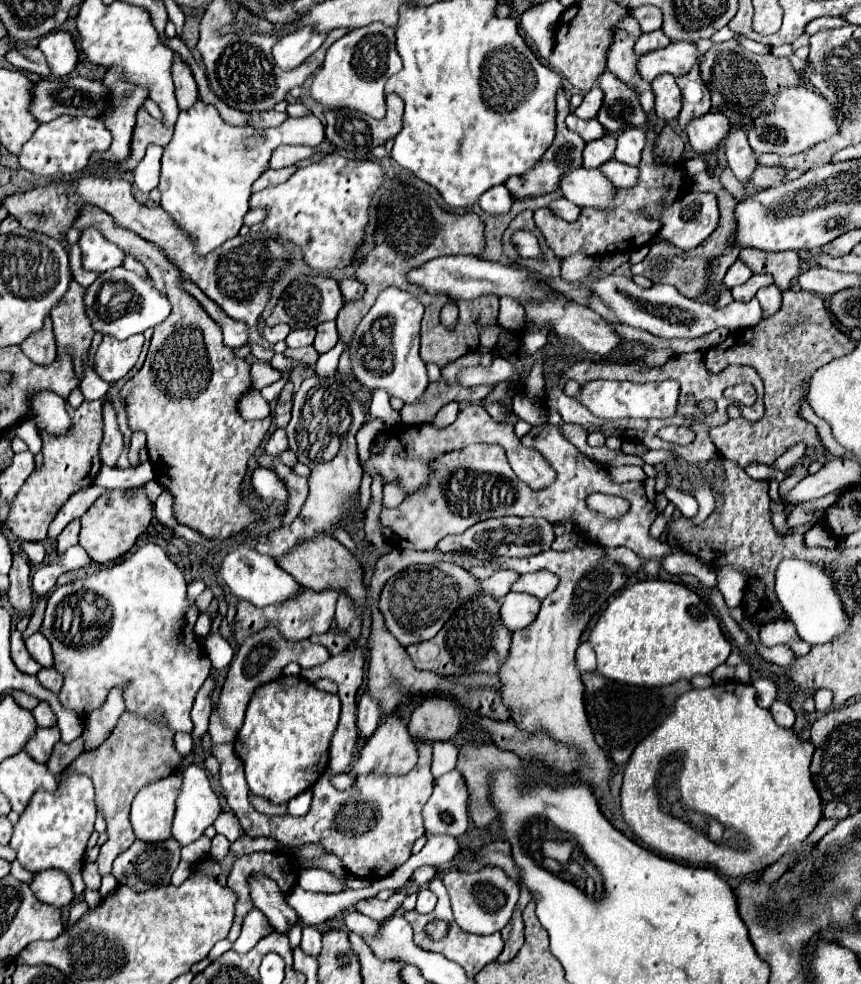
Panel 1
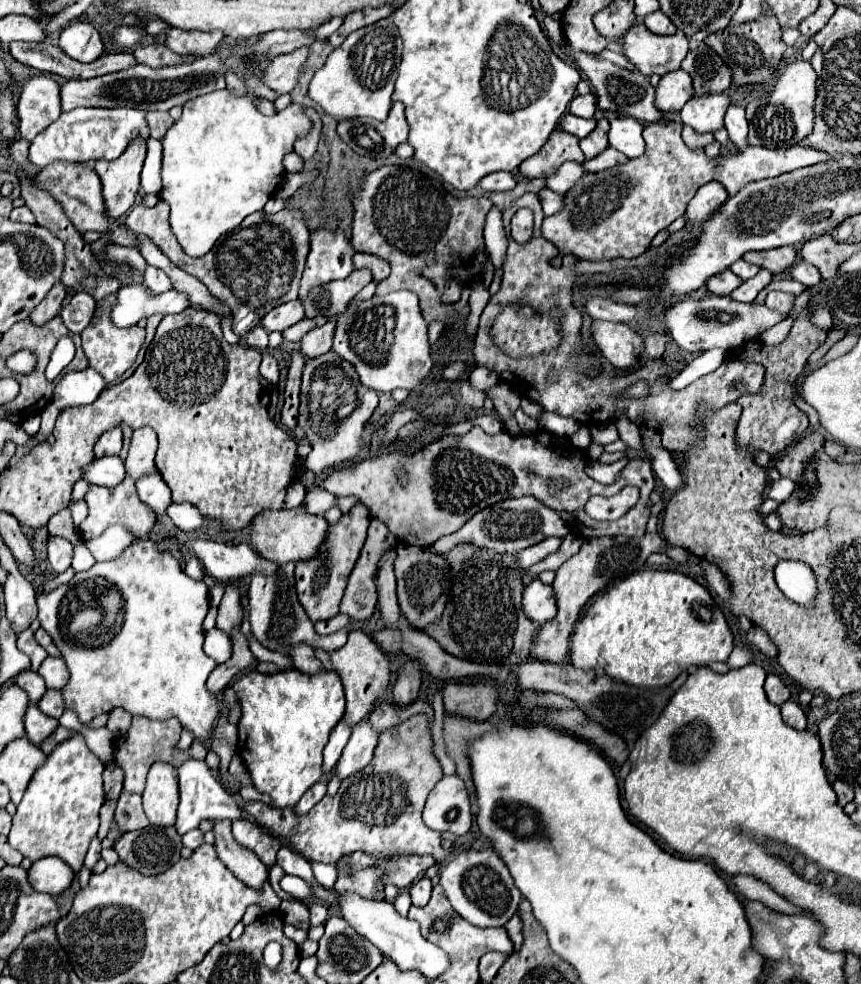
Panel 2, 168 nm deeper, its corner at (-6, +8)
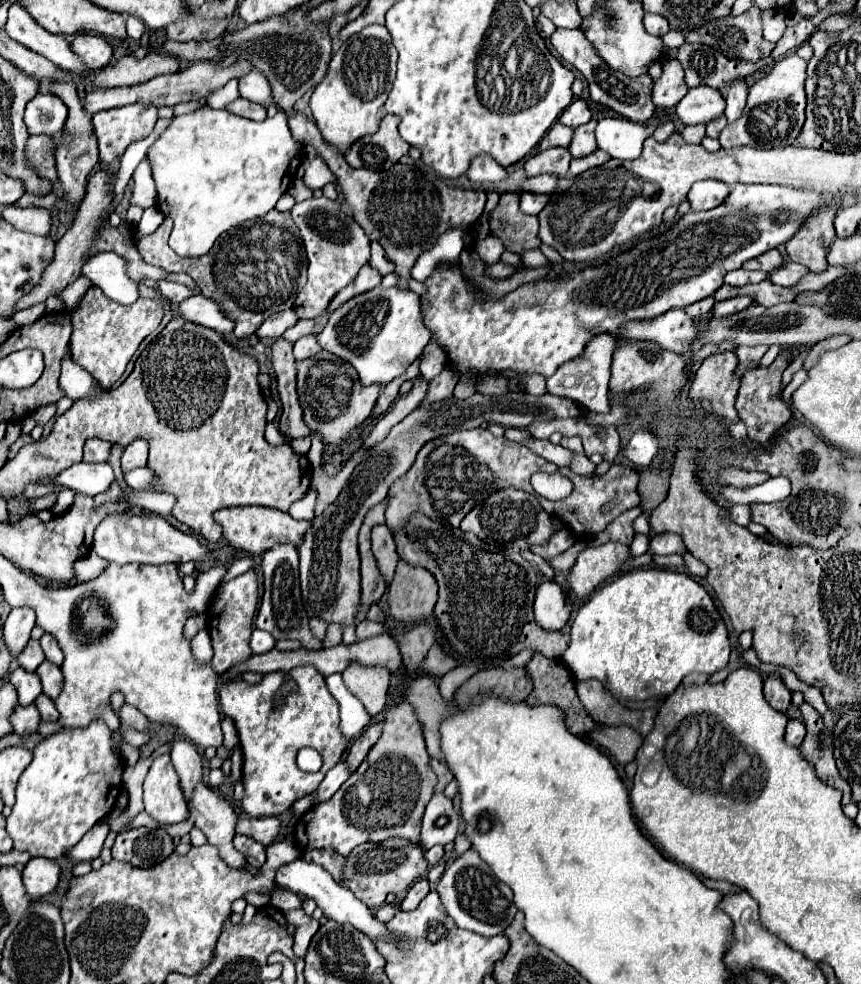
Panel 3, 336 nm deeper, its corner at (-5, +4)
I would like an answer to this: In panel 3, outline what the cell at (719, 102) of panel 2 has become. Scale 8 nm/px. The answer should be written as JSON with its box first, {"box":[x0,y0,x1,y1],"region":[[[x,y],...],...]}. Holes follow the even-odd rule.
{"box":[677,86,725,124],"region":[[[709,86],[689,88],[685,98],[677,104],[677,116],[683,124],[707,124],[719,118],[725,110],[725,100],[719,90]]]}

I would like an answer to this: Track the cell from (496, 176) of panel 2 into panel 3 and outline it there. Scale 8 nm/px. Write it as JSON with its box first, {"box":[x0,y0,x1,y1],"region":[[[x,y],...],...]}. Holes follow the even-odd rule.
{"box":[467,154,507,182],"region":[[[479,154],[471,160],[467,176],[471,182],[499,182],[507,176],[507,170],[501,168],[489,154]]]}

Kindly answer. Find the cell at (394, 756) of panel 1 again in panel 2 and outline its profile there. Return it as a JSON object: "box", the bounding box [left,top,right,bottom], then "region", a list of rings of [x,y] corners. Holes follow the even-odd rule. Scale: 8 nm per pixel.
{"box":[392,662,420,708],"region":[[[406,662],[400,670],[400,676],[392,688],[392,700],[396,702],[398,708],[406,708],[408,704],[412,704],[418,696],[420,690],[420,664],[414,662]]]}

